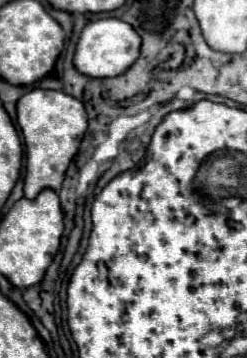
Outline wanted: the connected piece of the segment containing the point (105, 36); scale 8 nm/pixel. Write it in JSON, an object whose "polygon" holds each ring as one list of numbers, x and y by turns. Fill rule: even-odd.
{"polygon":[[101,18,101,20,89,22,83,28,73,62,81,74,91,78,119,76,139,58,139,48,141,48,141,38,127,22,119,18]]}

